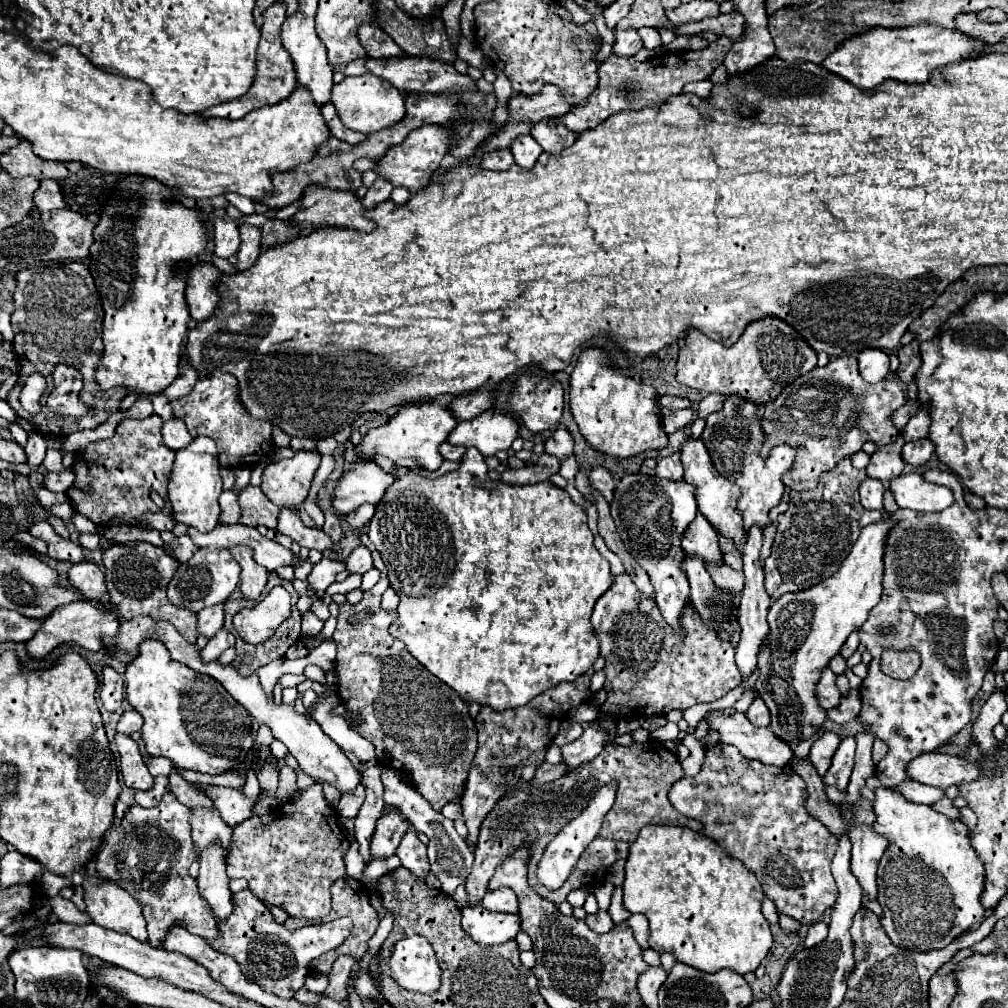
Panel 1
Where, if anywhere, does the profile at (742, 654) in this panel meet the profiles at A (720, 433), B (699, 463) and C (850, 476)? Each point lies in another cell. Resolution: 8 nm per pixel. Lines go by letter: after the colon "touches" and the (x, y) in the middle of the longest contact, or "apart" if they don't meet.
A: touches (755, 525)
B: touches (744, 542)
C: touches (763, 584)

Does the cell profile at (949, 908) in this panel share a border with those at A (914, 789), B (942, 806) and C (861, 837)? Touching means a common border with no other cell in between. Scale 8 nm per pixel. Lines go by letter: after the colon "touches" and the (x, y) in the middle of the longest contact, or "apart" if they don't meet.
A: touches (909, 800)
B: touches (943, 814)
C: touches (880, 858)

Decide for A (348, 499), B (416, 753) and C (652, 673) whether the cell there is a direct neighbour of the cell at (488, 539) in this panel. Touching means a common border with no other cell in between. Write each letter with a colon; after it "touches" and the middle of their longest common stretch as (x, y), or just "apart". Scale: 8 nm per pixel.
A: touches (385, 491)
B: touches (420, 662)
C: touches (591, 615)

